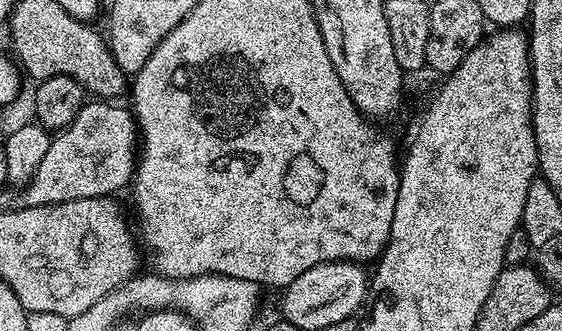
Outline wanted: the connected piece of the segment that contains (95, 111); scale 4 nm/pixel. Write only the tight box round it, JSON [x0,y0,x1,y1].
[19,98,138,208]

